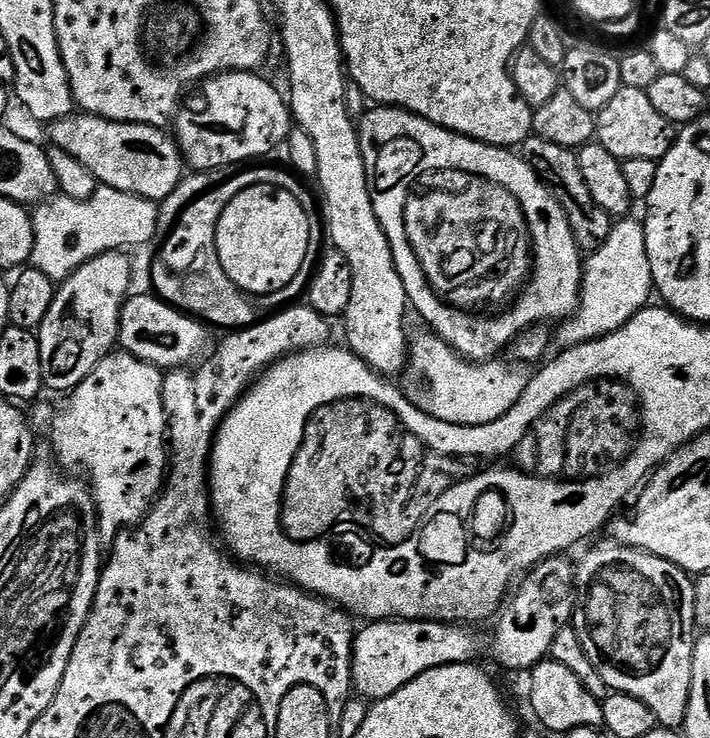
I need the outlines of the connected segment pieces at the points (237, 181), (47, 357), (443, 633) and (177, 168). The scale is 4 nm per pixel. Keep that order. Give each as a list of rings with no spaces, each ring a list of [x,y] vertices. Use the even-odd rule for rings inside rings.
[[[248,166],[240,172],[237,176],[229,178],[225,184],[217,183],[204,195],[197,197],[195,201],[183,213],[181,213],[179,220],[170,232],[167,233],[166,239],[169,244],[165,246],[164,253],[158,256],[158,262],[163,268],[176,268],[176,272],[180,272],[184,268],[184,272],[194,272],[194,266],[198,263],[198,254],[205,254],[206,250],[211,249],[216,242],[216,231],[218,230],[218,222],[222,218],[222,214],[226,210],[228,203],[237,196],[243,188],[252,188],[256,184],[262,184],[273,179],[272,172],[268,168],[252,168],[256,166]]]
[[[120,250],[95,256],[57,287],[54,302],[38,329],[45,389],[71,393],[117,347],[120,312],[132,284],[132,264],[124,256]]]
[[[553,558],[543,560],[531,569],[519,581],[514,595],[503,605],[499,613],[498,621],[500,625],[493,630],[492,636],[480,632],[484,630],[473,631],[471,627],[465,626],[459,622],[441,622],[439,620],[381,620],[379,622],[368,622],[363,626],[364,629],[355,633],[352,641],[352,687],[357,697],[363,698],[368,702],[385,700],[390,698],[402,686],[414,682],[426,670],[434,670],[442,666],[451,664],[470,664],[480,662],[485,656],[488,660],[493,660],[496,664],[501,664],[504,668],[509,668],[512,672],[524,672],[541,664],[551,653],[554,646],[554,638],[558,638],[558,630],[569,627],[572,613],[576,607],[576,582],[574,579],[573,561],[564,560],[568,558]]]
[[[73,114],[53,120],[47,125],[51,147],[58,150],[66,150],[70,158],[78,158],[90,174],[105,188],[129,192],[131,196],[140,196],[144,200],[161,202],[179,186],[180,180],[186,175],[184,157],[180,155],[180,147],[176,145],[167,131],[152,128],[149,124],[123,124],[117,120],[107,120],[101,116],[89,116],[87,114]]]

